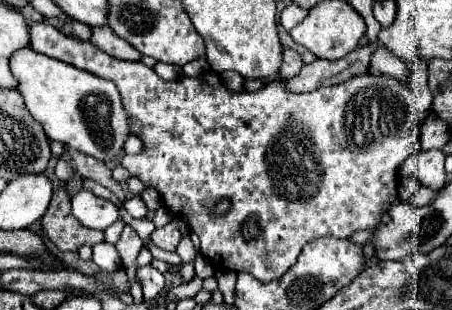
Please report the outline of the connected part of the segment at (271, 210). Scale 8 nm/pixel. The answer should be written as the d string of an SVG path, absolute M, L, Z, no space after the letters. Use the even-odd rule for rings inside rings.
M40 21L34 23L30 27L30 35L32 35L32 49L38 53L44 53L48 57L54 57L58 61L64 61L68 65L74 65L78 69L86 69L88 73L94 73L102 79L114 81L114 85L118 87L120 95L122 95L122 103L126 107L126 111L130 111L130 123L134 127L134 135L138 135L144 141L144 151L140 155L126 155L122 159L122 167L130 171L132 177L138 177L140 181L152 185L160 197L162 203L166 205L166 209L174 215L174 217L182 217L188 221L188 227L200 237L200 253L204 257L208 257L208 261L216 267L216 269L232 269L232 271L248 271L250 275L254 275L260 283L270 283L276 281L282 273L286 273L290 269L292 263L296 263L300 249L304 247L304 243L318 239L318 237L338 237L338 239L348 239L354 231L360 229L368 229L380 223L380 209L382 205L398 193L398 171L402 167L402 163L420 151L420 125L426 119L426 115L430 113L432 107L432 95L430 89L426 85L426 71L420 65L414 65L414 77L416 77L416 85L412 89L408 89L406 85L398 83L392 77L384 77L380 73L364 73L364 75L356 75L346 83L340 85L332 85L332 87L320 87L316 91L310 93L292 93L286 87L284 79L274 79L270 83L266 83L262 89L254 91L254 93L246 93L246 91L230 91L218 73L208 71L202 73L198 77L180 77L174 81L164 81L162 77L156 75L154 69L146 67L142 61L120 61L116 57L106 55L104 51L100 51L96 45L92 43L84 43L78 41L74 37L64 35L62 31L58 31L56 27ZM228 199L230 201L230 209L222 215L222 217L214 217L212 209L218 201Z

